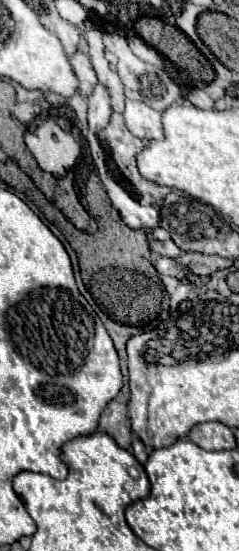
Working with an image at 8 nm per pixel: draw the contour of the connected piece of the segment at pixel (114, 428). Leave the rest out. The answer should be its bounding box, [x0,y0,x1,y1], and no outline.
[98,400,132,450]

